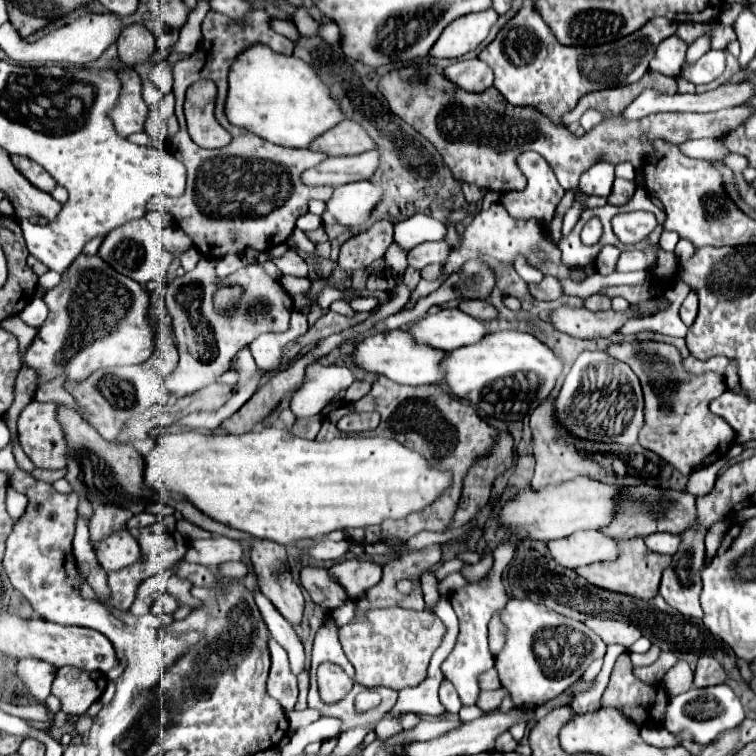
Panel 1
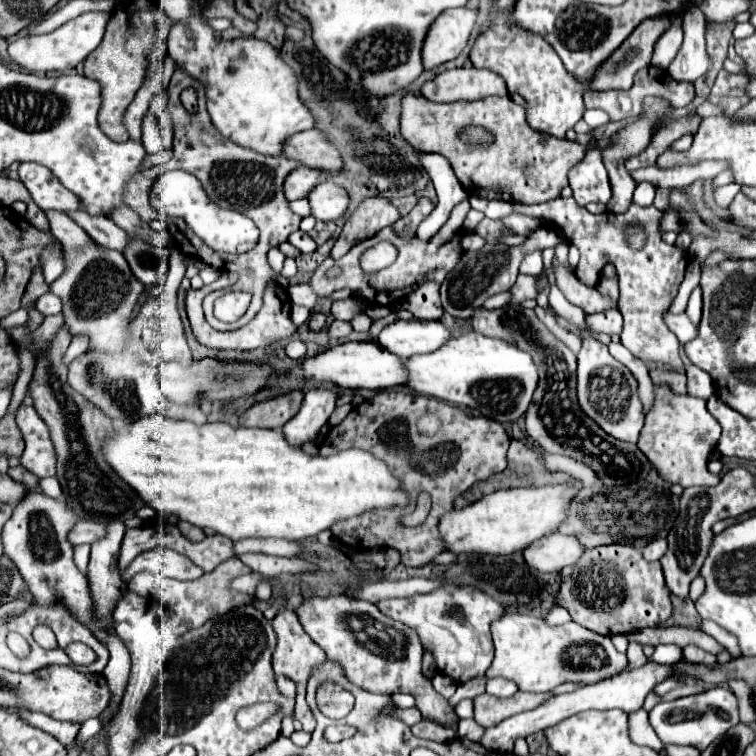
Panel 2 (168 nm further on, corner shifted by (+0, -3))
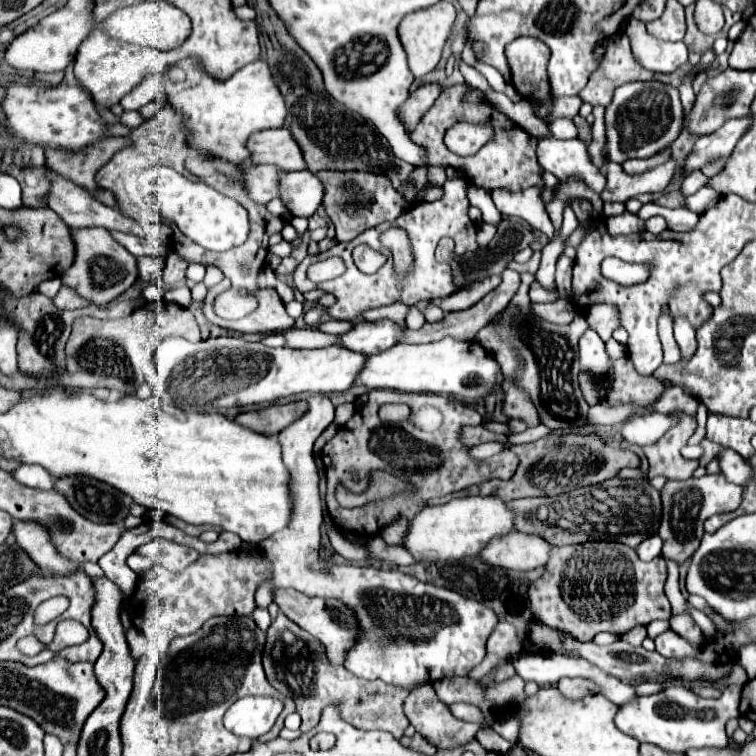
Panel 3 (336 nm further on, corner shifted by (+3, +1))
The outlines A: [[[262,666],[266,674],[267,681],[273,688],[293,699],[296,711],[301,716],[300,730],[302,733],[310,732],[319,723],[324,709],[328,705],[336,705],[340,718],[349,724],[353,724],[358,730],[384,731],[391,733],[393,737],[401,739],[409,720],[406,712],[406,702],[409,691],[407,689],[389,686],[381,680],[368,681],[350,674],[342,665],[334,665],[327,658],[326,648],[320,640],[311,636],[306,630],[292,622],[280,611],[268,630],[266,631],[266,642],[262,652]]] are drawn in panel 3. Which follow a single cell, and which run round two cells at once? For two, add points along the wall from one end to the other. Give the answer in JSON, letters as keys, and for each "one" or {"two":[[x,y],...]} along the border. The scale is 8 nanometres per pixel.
{"A":"one"}

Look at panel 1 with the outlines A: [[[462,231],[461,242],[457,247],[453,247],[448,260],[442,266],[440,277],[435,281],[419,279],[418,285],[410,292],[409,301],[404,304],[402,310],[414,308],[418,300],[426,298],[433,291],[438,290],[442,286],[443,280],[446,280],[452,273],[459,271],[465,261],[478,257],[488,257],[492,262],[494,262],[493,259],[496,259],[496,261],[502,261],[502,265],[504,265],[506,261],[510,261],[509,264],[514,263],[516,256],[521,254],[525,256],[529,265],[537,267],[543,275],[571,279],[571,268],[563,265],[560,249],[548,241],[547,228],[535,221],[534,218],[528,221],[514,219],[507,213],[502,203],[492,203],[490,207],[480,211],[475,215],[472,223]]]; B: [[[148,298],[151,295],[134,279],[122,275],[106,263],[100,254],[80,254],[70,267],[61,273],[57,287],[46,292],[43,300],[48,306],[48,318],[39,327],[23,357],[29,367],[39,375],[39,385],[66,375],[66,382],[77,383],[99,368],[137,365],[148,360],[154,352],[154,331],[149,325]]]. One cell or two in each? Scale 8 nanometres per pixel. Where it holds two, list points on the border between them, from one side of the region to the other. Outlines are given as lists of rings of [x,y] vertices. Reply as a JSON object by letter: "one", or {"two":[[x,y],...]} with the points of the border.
{"A":"one","B":"one"}

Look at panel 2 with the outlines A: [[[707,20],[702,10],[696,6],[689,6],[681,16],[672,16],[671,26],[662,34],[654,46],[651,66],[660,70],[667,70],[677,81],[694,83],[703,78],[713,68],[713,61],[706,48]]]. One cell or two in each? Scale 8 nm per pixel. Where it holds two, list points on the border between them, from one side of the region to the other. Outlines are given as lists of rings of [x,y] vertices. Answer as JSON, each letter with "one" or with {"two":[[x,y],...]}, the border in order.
{"A":{"two":[[681,16],[682,43],[667,69]]}}

